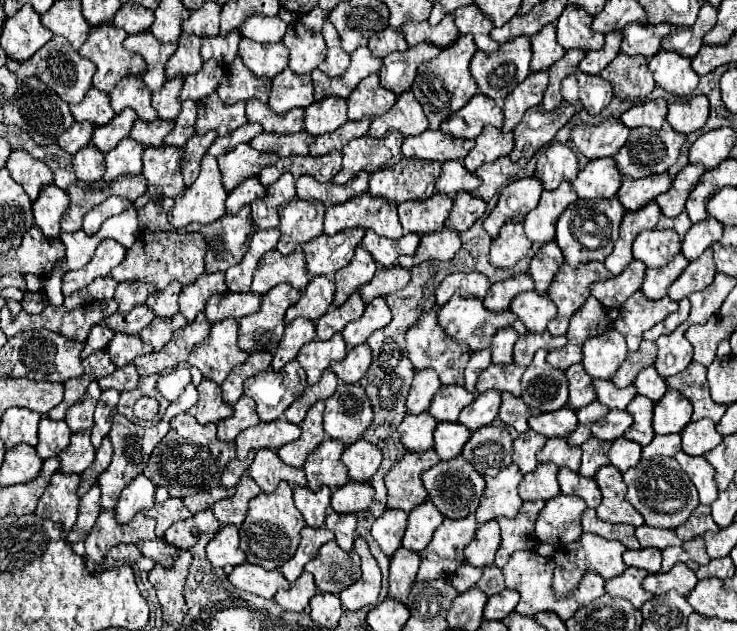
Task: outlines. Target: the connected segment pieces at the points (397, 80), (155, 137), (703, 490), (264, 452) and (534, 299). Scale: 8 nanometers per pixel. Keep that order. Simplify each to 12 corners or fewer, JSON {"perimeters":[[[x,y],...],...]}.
{"perimeters":[[[431,43],[383,59],[381,85],[395,95],[411,89],[423,61],[441,53]],[[137,119],[131,137],[145,147],[159,147],[173,121]],[[679,451],[675,459],[697,487],[699,501],[717,499],[715,469],[703,457]],[[259,449],[249,475],[263,493],[279,481],[307,485],[303,469],[285,465],[273,449]],[[519,293],[509,309],[529,331],[557,315],[547,295]]]}

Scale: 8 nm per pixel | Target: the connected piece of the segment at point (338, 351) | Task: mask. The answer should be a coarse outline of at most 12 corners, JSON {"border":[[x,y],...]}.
{"border":[[341,333],[329,341],[313,339],[297,361],[315,385],[321,373],[347,355]]}

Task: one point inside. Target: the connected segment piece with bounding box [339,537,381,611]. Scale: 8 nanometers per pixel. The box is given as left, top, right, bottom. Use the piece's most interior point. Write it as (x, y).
(365, 592)

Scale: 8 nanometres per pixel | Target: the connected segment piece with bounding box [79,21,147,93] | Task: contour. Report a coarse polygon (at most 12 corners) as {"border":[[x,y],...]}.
{"border":[[111,21],[91,27],[79,53],[97,65],[93,87],[111,93],[147,63],[123,47]]}

